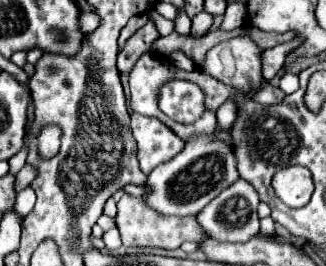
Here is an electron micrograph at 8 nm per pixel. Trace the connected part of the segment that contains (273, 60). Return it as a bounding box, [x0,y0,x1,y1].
[261,39,297,81]

